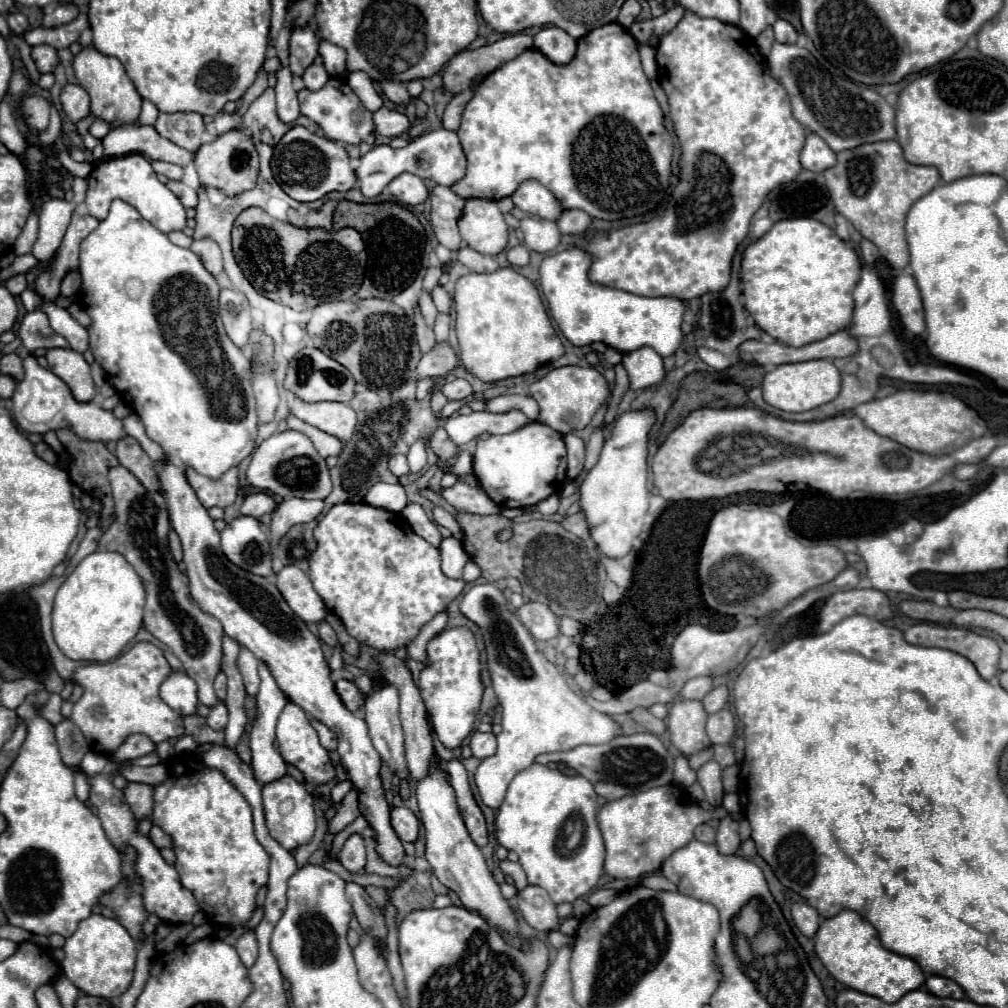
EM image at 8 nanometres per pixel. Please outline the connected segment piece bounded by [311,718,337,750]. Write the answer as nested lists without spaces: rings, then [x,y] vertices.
[[[311,718],[311,726],[317,730],[319,740],[327,750],[335,750],[337,748],[337,734],[331,728],[327,728],[323,722],[319,722],[315,718]]]

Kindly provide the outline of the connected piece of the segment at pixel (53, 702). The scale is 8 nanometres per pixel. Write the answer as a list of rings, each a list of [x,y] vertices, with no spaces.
[[[51,694],[47,703],[41,708],[41,715],[53,725],[64,719],[61,714],[61,702],[63,698],[59,694]]]

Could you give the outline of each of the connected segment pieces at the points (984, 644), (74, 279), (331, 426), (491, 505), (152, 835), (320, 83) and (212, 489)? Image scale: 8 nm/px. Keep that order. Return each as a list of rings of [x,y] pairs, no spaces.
[[[913,624],[905,634],[905,640],[917,646],[935,646],[955,650],[973,662],[983,680],[991,680],[999,670],[999,646],[993,638],[973,634],[965,628],[939,626],[939,624]]]
[[[69,270],[65,274],[65,278],[61,280],[61,294],[63,296],[75,296],[79,292],[81,286],[81,276],[77,270]]]
[[[295,398],[291,414],[303,422],[339,438],[341,442],[349,442],[355,432],[355,426],[357,426],[355,410],[341,402],[307,404],[307,402]]]
[[[457,482],[449,488],[439,488],[439,494],[459,512],[481,516],[499,514],[499,506],[483,490],[475,490],[463,482]]]
[[[153,826],[153,828],[151,828],[151,832],[149,832],[149,840],[151,840],[159,850],[171,846],[171,838],[169,838],[159,826]]]
[[[311,64],[303,74],[303,82],[307,90],[321,90],[327,84],[327,80],[329,80],[329,74],[325,72],[323,66],[317,66],[317,64]]]
[[[187,468],[187,480],[189,480],[191,488],[195,490],[197,498],[201,500],[201,504],[205,508],[213,508],[213,506],[227,508],[237,498],[237,490],[239,490],[239,484],[237,484],[237,468],[231,468],[217,482],[213,482],[213,480],[197,474],[195,470]]]

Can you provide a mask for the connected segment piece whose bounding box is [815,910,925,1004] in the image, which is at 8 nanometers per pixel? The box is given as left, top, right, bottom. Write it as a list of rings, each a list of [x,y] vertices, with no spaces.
[[[841,910],[819,926],[815,934],[815,954],[837,982],[863,994],[871,994],[887,1004],[895,1004],[907,992],[925,984],[925,974],[919,964],[883,948],[877,930],[853,910]]]

